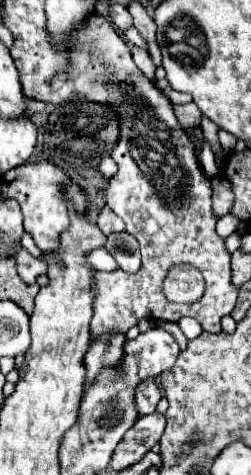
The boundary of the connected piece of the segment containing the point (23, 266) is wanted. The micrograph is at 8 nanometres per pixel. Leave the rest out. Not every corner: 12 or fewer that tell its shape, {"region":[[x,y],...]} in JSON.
{"region":[[26,249],[16,255],[18,275],[24,283],[48,273],[44,259],[32,257]]}

